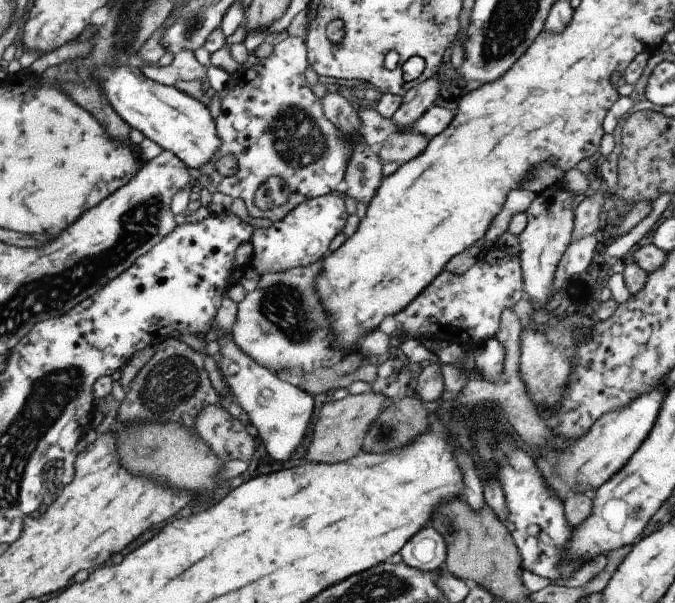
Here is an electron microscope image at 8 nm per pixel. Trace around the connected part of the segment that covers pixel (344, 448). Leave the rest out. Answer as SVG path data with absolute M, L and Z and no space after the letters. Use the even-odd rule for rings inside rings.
M371 392L370 394L351 394L345 399L325 404L315 426L308 458L314 462L344 462L358 456L376 420L384 414L384 410L394 406L395 401L386 394Z

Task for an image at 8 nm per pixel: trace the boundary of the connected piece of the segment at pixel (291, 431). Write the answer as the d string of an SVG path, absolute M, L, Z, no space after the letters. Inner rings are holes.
M226 336L218 340L222 344L224 360L218 360L222 375L227 378L230 389L237 396L241 406L248 412L252 424L259 434L269 454L277 460L290 460L294 452L308 438L316 400L301 386L294 386L282 380L278 374L256 362L250 354L246 354L233 337Z

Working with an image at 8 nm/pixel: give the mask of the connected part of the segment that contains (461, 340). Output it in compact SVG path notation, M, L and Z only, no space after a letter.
M488 252L466 274L454 274L448 269L440 274L408 308L395 316L397 330L420 341L448 339L463 346L483 344L496 338L502 314L506 308L516 308L524 298L525 288L521 256Z

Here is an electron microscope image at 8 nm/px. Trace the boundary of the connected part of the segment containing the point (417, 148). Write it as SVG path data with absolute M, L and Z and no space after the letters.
M418 132L397 133L388 139L382 146L378 147L382 162L398 162L404 165L412 162L418 156L422 156L426 152L426 148L430 146L430 138Z

